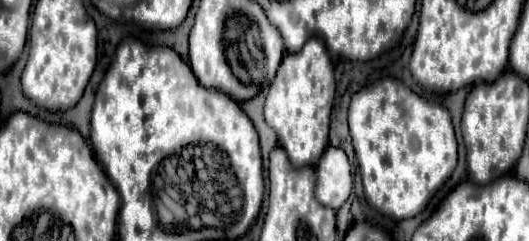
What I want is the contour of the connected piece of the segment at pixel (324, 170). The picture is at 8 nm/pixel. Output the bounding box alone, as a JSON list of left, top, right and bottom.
[315,147,353,211]

